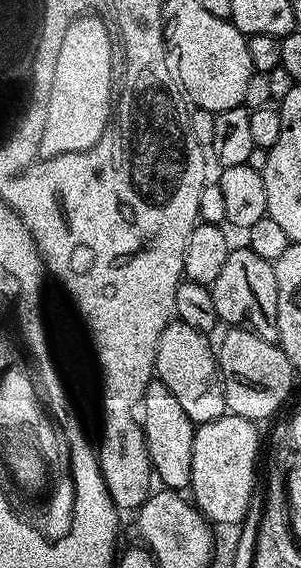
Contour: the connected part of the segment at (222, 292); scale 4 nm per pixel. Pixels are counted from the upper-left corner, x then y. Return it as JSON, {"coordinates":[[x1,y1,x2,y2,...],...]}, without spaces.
{"coordinates":[[248,247,232,249,218,278,212,283,209,295,213,298,218,319,229,326,246,324,250,331,264,341,278,341,278,282,274,263,263,259]]}

